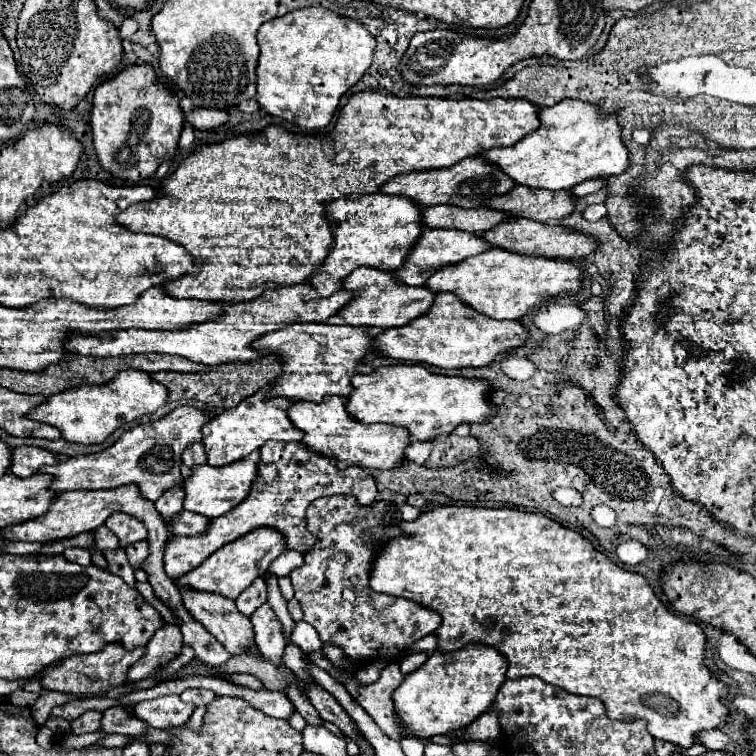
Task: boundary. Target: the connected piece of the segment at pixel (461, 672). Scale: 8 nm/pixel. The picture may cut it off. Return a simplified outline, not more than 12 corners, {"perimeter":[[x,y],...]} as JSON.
{"perimeter":[[485,643],[435,651],[395,689],[411,735],[471,725],[505,681]]}

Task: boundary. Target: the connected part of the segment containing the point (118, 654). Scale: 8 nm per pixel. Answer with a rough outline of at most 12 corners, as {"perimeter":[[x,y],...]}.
{"perimeter":[[109,643],[47,669],[41,683],[81,699],[123,685],[147,647]]}

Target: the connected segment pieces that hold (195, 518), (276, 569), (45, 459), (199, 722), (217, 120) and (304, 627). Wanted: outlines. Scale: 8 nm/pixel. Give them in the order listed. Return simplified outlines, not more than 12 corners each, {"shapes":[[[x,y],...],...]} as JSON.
{"shapes":[[[183,511],[173,519],[173,533],[203,535],[211,525],[205,515]],[[293,549],[283,551],[269,571],[277,577],[289,575],[304,563],[304,554]],[[15,447],[11,473],[31,477],[43,465],[59,463],[43,447]],[[207,706],[196,707],[186,726],[199,733]],[[195,109],[187,123],[197,131],[209,131],[229,119],[219,109]],[[299,621],[291,641],[303,651],[323,651],[317,631]]]}

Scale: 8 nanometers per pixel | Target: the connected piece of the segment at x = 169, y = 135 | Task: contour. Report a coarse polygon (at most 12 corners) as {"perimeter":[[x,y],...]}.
{"perimeter":[[151,65],[97,85],[99,165],[143,181],[177,151],[177,95]]}

